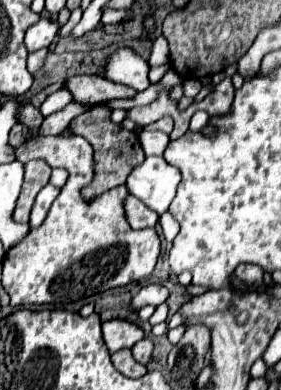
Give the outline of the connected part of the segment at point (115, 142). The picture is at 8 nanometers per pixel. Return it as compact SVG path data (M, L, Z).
M98 104L94 108L90 108L88 112L84 112L82 116L76 116L68 126L68 130L72 134L78 134L78 136L86 138L94 148L94 160L96 160L94 180L92 180L92 184L88 184L82 190L84 200L94 200L96 196L100 196L100 194L104 194L104 192L108 192L108 190L112 190L116 186L122 186L126 182L128 174L132 172L132 168L146 158L140 142L136 138L128 138L126 128L112 126L110 112L112 112L112 108L108 108L104 104Z

